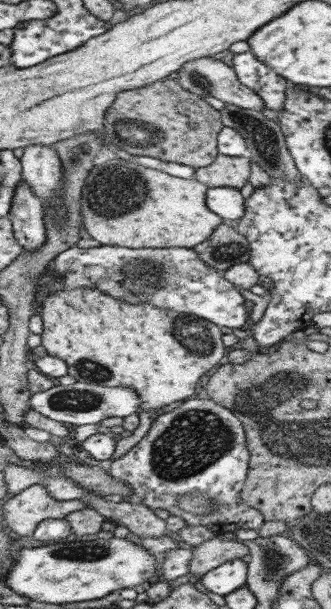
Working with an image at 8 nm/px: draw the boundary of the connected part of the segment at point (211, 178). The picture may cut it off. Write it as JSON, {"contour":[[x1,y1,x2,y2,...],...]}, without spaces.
{"contour":[[217,154,212,164,194,170,193,178,207,188,233,187,240,189,248,182,250,161,248,156]]}

